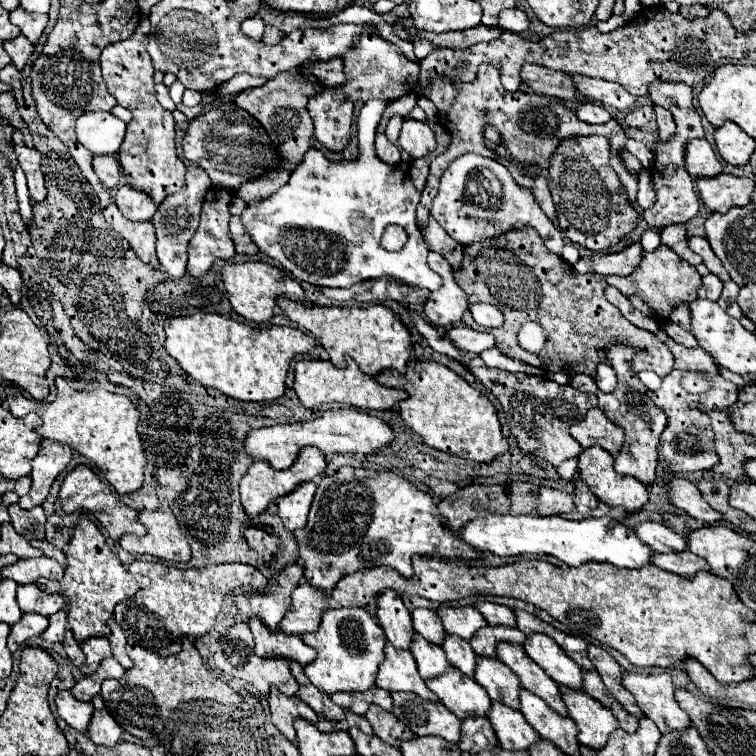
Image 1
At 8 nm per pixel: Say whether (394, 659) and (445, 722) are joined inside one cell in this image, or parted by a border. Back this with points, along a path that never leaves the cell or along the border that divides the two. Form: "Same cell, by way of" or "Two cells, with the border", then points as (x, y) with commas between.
Two cells, with the border (391, 693), (413, 692), (413, 694), (417, 694), (417, 696), (420, 696), (423, 700), (428, 700), (430, 703), (440, 703)

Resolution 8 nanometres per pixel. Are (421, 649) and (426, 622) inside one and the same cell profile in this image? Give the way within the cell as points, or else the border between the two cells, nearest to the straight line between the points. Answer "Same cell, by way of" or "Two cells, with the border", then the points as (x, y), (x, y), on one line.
Two cells, with the border (416, 633), (423, 636), (423, 638), (425, 638), (425, 640), (428, 640), (430, 643), (438, 644), (439, 646), (441, 646)

